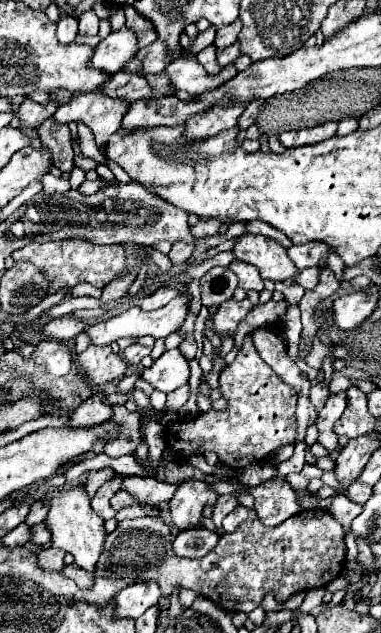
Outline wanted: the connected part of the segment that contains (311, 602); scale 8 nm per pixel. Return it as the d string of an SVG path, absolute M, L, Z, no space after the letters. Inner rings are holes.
M315 588L315 590L311 590L311 596L307 596L307 600L301 604L303 614L309 614L311 608L319 606L319 604L323 602L323 594L325 594L325 588Z

